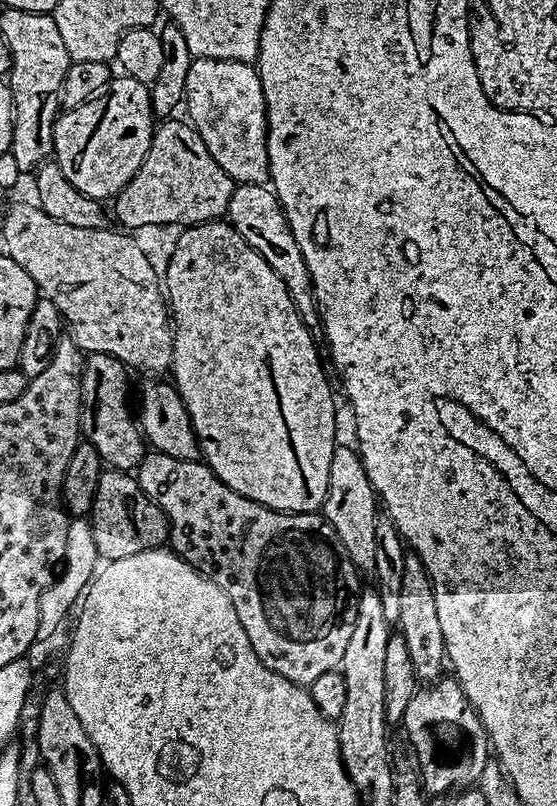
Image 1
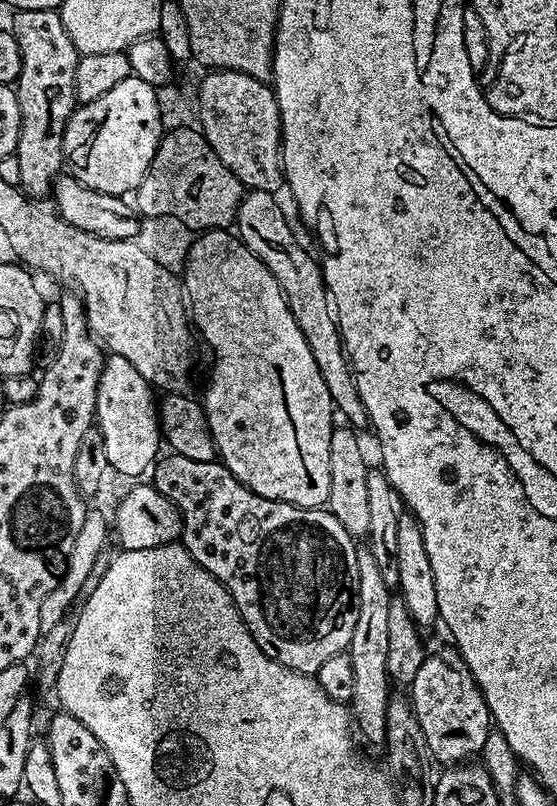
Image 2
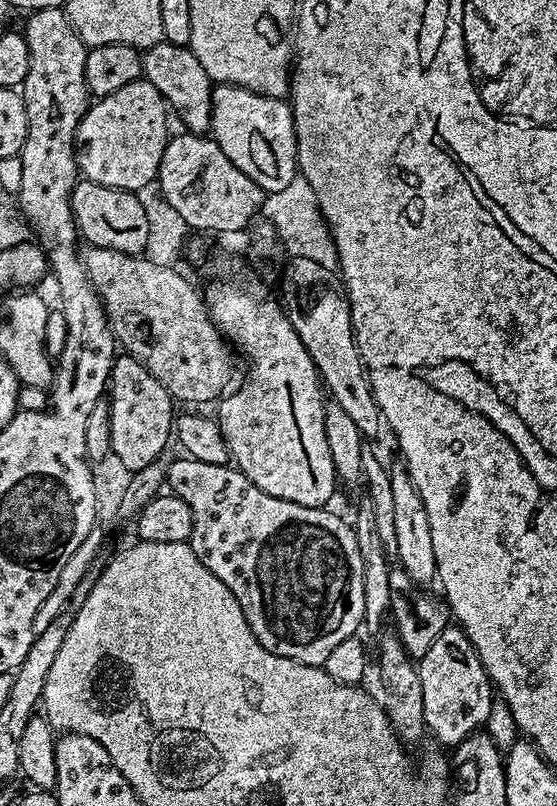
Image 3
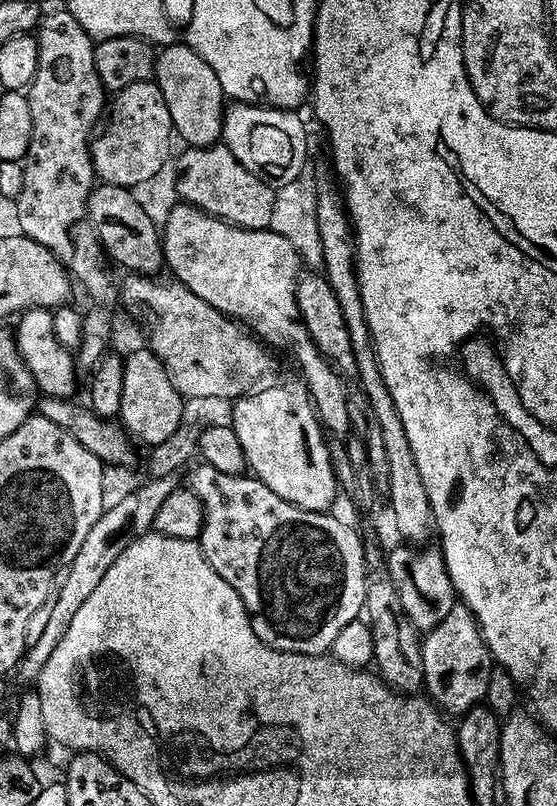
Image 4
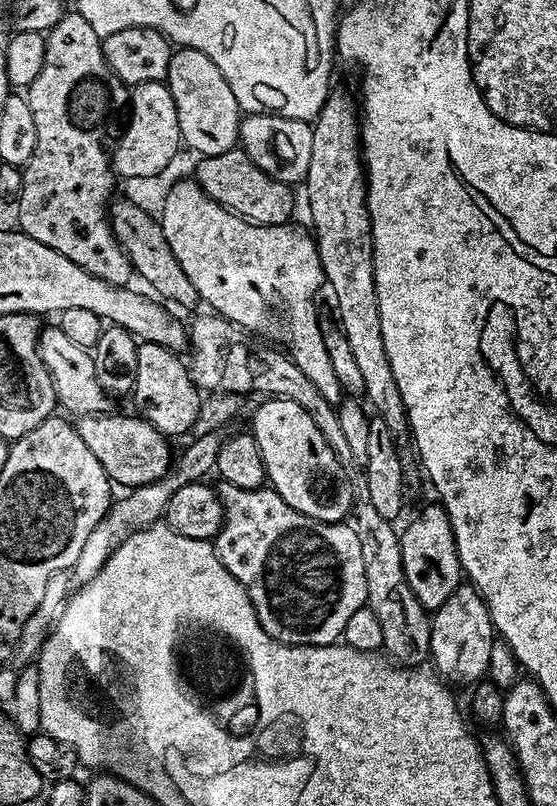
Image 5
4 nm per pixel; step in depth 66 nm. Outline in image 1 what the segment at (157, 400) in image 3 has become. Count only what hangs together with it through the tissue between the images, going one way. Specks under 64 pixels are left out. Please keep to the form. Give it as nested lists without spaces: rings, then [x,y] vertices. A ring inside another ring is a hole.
[[[92,354],[87,357],[81,373],[81,393],[84,409],[81,411],[81,431],[97,448],[103,463],[109,469],[131,473],[139,468],[146,455],[146,441],[135,415],[130,416],[126,406],[128,370],[114,356]]]

